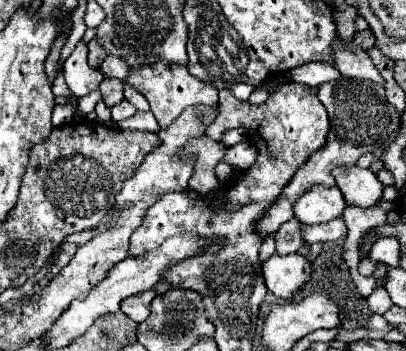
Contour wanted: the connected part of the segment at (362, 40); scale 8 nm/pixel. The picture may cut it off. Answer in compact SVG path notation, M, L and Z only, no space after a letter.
M363 30L363 32L357 32L353 36L353 44L355 46L361 46L361 50L369 50L375 46L375 36L373 36L373 30Z

